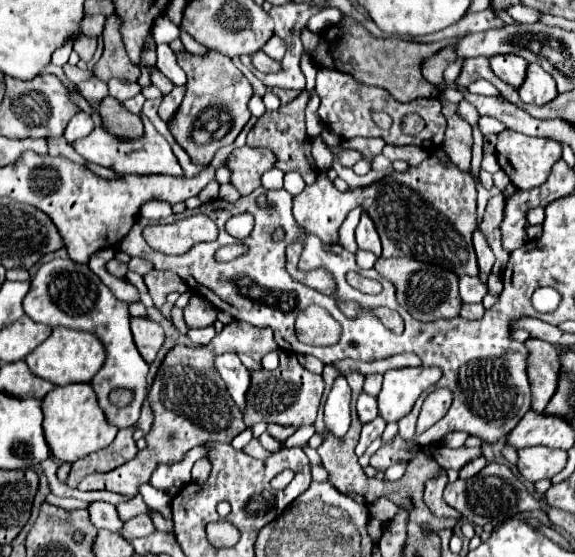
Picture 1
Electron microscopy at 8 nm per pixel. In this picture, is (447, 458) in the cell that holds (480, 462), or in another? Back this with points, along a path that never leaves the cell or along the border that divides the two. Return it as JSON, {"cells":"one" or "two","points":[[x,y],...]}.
{"cells":"two","points":[[458,472],[467,463],[482,455]]}

